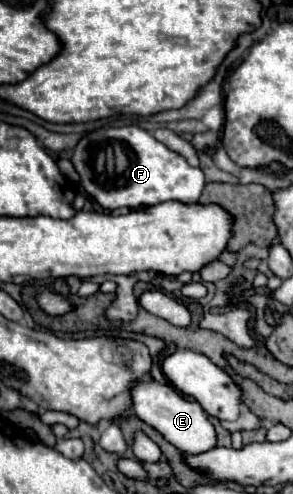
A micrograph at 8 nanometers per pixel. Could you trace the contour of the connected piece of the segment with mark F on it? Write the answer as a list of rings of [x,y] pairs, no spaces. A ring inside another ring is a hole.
[[[137,125],[103,127],[91,135],[83,135],[73,147],[71,163],[79,173],[83,189],[103,209],[141,209],[165,201],[197,203],[205,187],[205,175],[199,167],[191,167],[185,157],[167,149],[151,133]]]

